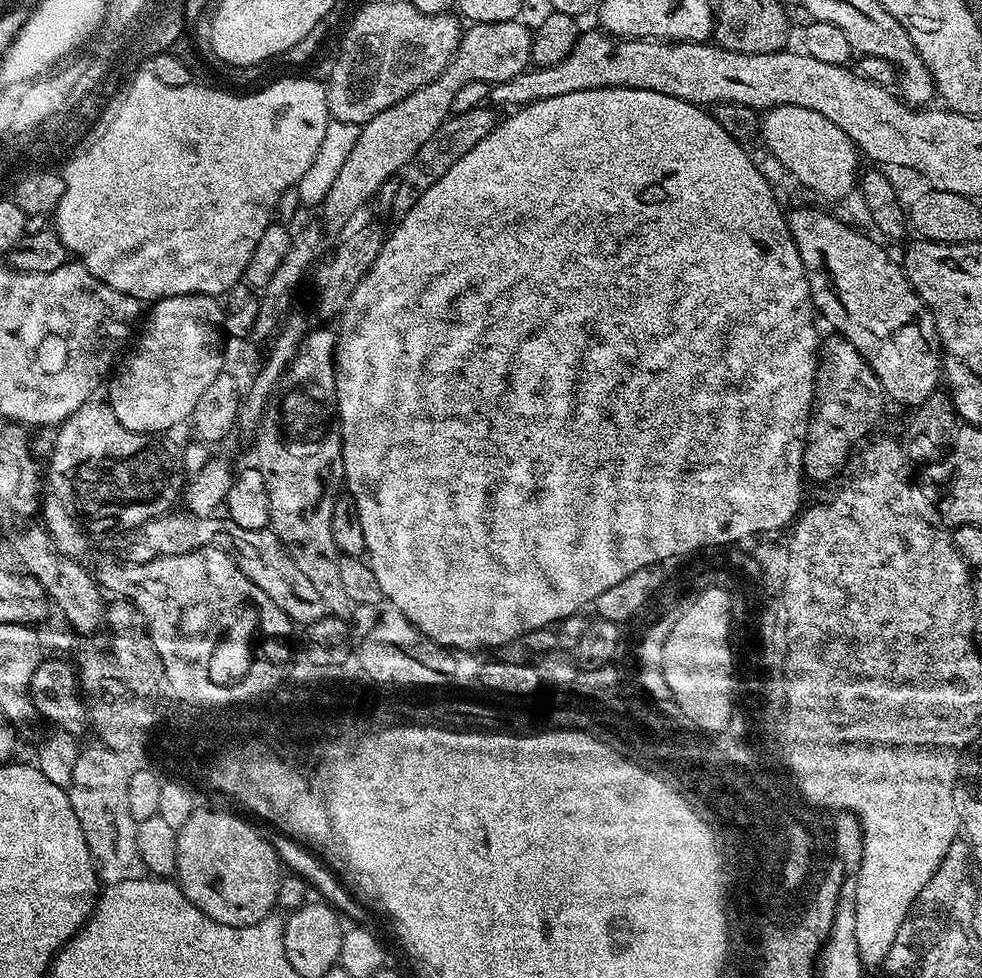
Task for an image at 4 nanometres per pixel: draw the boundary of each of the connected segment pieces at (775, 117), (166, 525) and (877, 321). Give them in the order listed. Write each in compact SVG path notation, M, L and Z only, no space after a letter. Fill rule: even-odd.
M778 106L767 109L762 116L762 141L772 151L772 156L801 184L828 200L836 200L858 184L861 153L856 143L830 118L822 118L806 106Z
M169 510L162 516L147 520L142 527L135 529L128 540L127 559L133 564L150 562L154 558L166 558L174 554L190 554L194 550L213 548L222 550L222 554L230 554L230 562L250 578L278 610L284 611L286 618L292 620L293 625L306 626L310 622L318 622L318 618L329 615L328 607L322 602L317 588L306 579L306 574L298 570L294 558L290 558L290 550L274 534L271 527L262 530L245 530L238 526L226 514L211 516L195 516L187 510Z
M796 208L793 212L787 213L788 229L794 238L794 242L798 246L798 254L802 258L802 266L806 270L806 278L810 286L810 294L812 295L812 303L815 311L824 315L826 323L832 327L833 333L844 336L852 343L854 350L858 350L858 354L862 354L862 358L870 366L870 370L874 370L874 374L878 378L878 382L884 387L884 395L889 401L897 400L900 404L912 404L918 406L922 402L926 402L926 398L930 398L933 392L937 391L939 382L942 380L942 349L940 346L940 336L936 332L936 323L934 318L928 313L928 308L922 302L922 298L915 290L912 289L911 282L904 276L903 267L899 263L896 264L888 257L888 252L878 245L872 244L872 240L868 236L863 236L860 232L855 232L848 224L843 224L840 220L835 220L832 216L827 216L824 212L819 212L816 208Z

